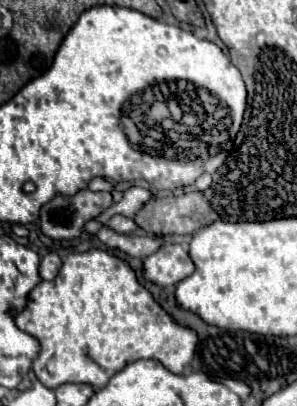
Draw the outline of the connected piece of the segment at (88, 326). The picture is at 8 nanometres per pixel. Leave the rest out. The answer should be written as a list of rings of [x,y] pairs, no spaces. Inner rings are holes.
[[[90,249],[84,253],[68,255],[54,281],[40,281],[30,291],[28,305],[16,317],[16,325],[40,341],[42,349],[34,359],[32,369],[48,389],[56,389],[62,383],[90,383],[94,387],[104,387],[112,375],[138,359],[158,359],[168,371],[182,373],[196,351],[196,331],[190,327],[180,327],[180,323],[176,323],[176,319],[172,319],[172,315],[168,315],[168,311],[164,311],[156,299],[152,299],[150,291],[138,283],[134,269],[124,259],[104,249]],[[90,365],[92,377],[84,375],[84,369],[90,369]]]

